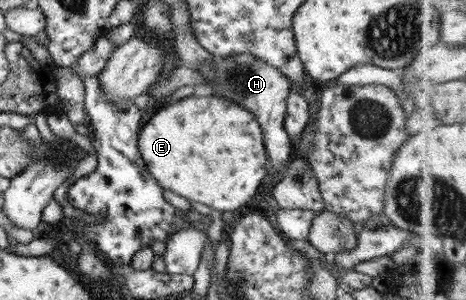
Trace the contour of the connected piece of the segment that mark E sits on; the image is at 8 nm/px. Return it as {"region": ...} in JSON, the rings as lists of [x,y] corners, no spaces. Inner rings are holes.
{"region":[[[211,94],[182,98],[146,116],[138,132],[137,148],[161,188],[219,212],[243,206],[267,174],[261,130],[253,114]]]}

